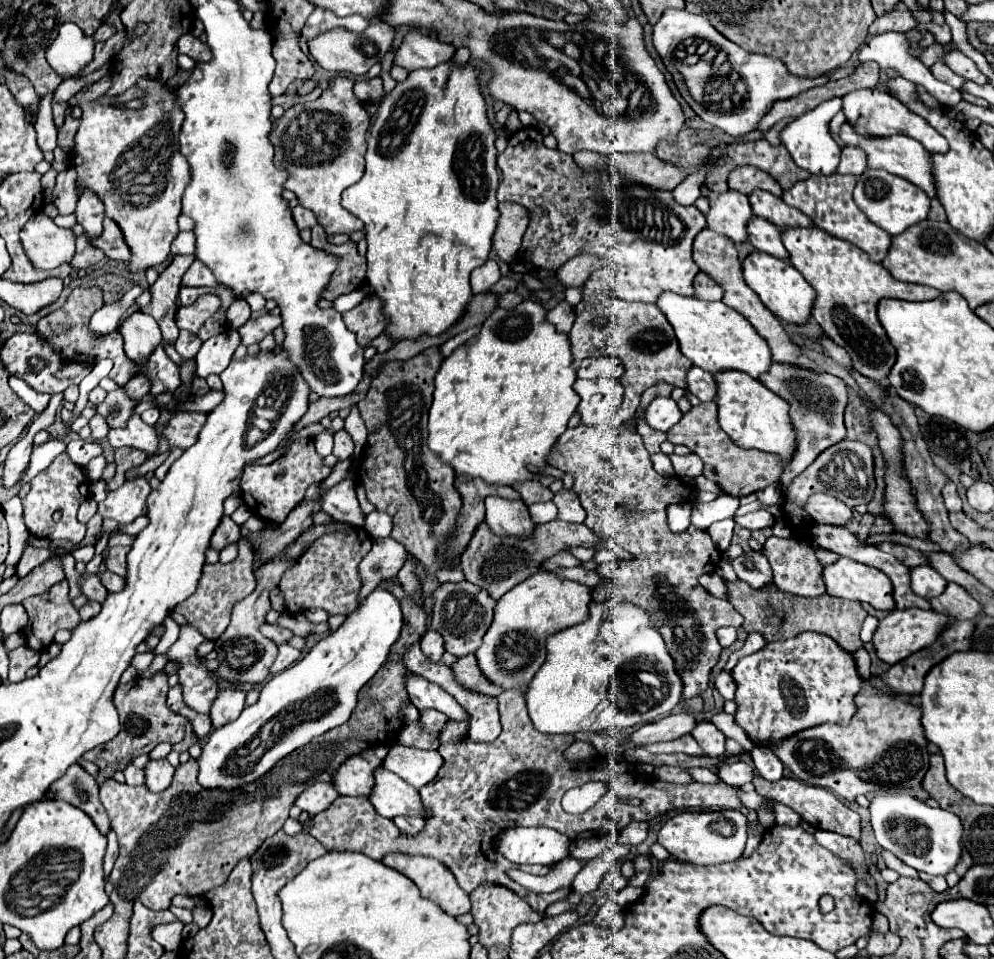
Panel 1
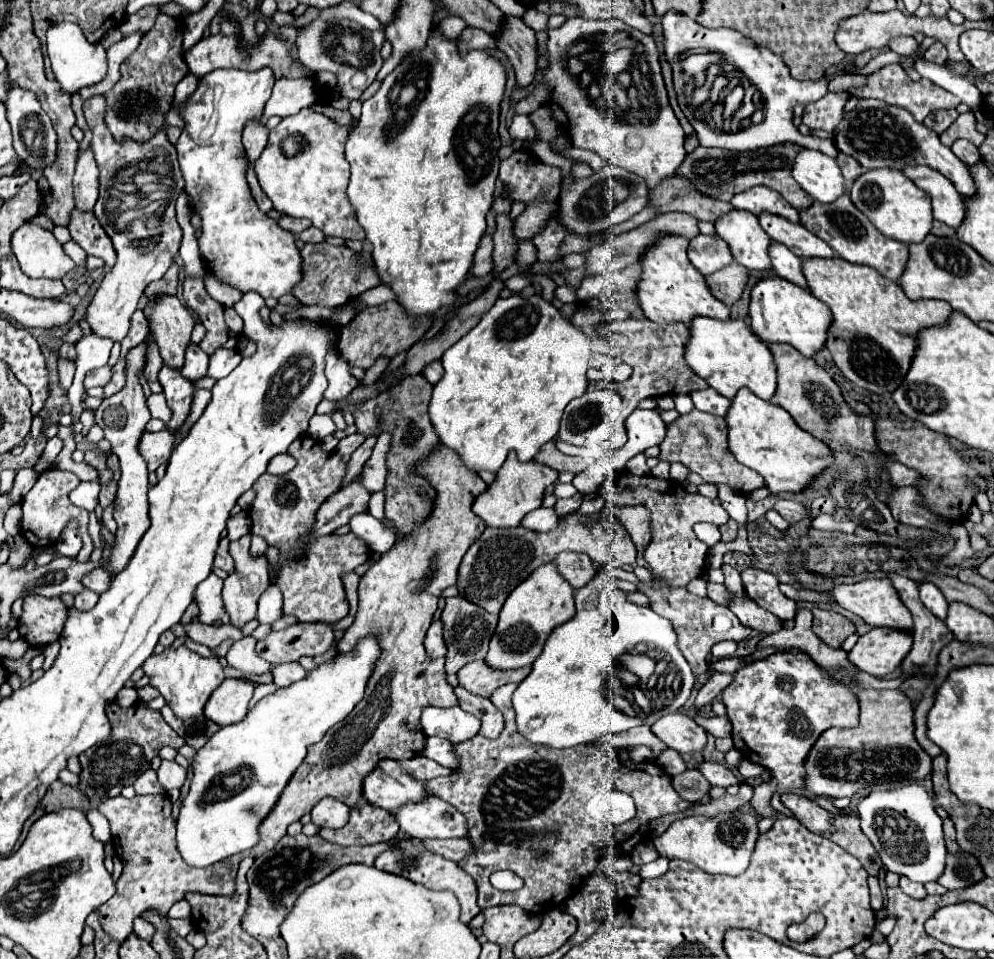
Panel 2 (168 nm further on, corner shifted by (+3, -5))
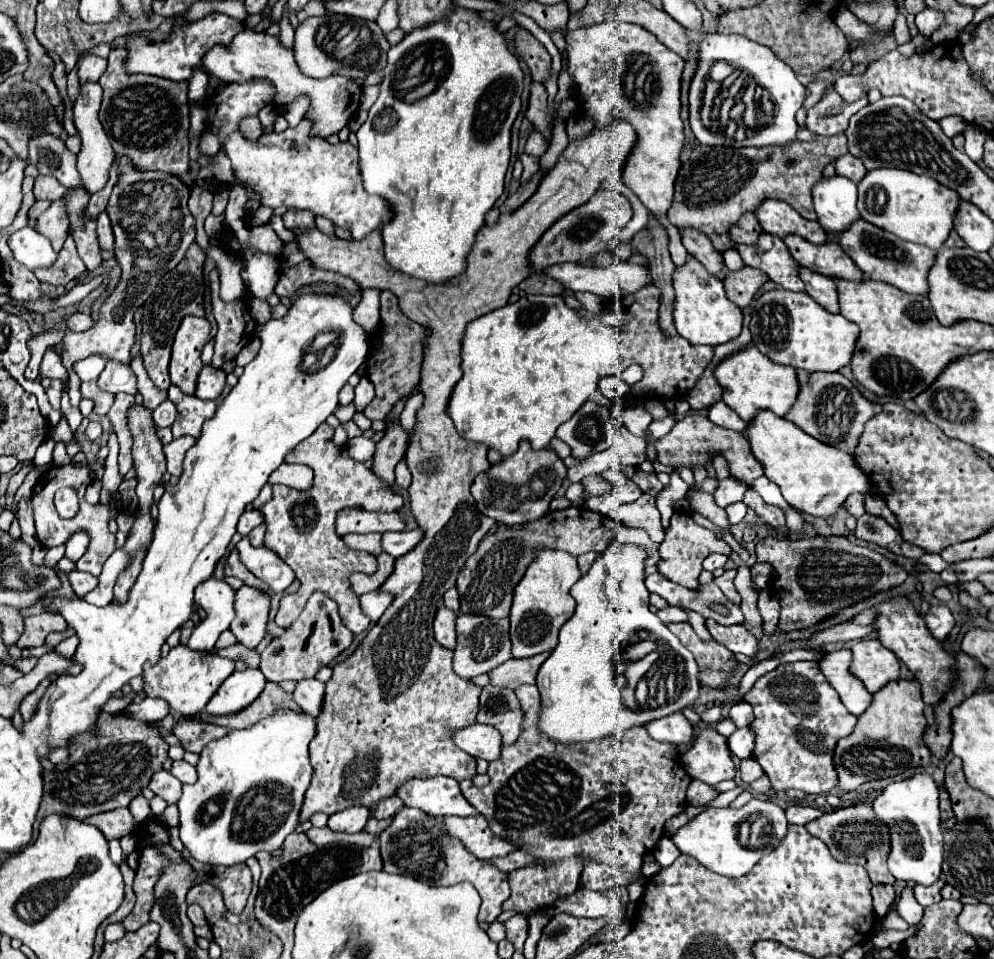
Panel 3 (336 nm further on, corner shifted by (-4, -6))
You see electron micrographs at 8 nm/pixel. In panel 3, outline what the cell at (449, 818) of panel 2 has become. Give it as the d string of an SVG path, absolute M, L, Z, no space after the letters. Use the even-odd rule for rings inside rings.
M444 817L448 833L452 837L462 839L462 843L480 859L506 857L506 853L514 853L518 847L512 841L502 837L494 837L488 827L488 821L478 817Z

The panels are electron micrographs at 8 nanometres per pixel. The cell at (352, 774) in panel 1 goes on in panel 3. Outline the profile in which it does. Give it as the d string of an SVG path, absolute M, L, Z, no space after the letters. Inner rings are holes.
M430 777L430 779L410 779L404 783L398 793L404 805L418 807L428 815L440 817L474 817L480 815L462 795L460 783L452 777Z

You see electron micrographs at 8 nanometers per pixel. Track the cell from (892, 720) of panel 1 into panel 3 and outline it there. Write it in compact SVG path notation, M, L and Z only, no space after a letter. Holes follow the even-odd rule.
M916 679L890 681L886 687L874 693L870 707L858 717L856 729L848 737L838 741L834 765L838 771L840 789L854 791L866 781L894 777L906 773L904 769L926 765L930 759L930 751L922 741L924 731L926 731L924 701Z

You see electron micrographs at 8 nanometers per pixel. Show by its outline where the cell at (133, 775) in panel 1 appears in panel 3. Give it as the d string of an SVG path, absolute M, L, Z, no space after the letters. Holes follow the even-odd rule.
M160 769L158 773L152 775L150 779L150 785L148 785L158 797L166 799L168 803L176 803L180 793L182 793L182 783L170 773L170 771L164 771Z

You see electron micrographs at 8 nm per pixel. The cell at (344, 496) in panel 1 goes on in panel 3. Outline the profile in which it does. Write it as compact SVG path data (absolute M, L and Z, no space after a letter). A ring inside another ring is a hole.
M422 529L402 531L402 533L384 533L382 535L382 549L398 559L406 551L414 549L420 539L422 539Z

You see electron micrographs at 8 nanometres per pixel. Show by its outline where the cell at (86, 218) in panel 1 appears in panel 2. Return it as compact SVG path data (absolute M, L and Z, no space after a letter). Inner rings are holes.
M87 150L79 154L77 158L77 168L75 168L75 178L73 178L73 194L75 194L75 208L81 212L91 212L97 200L97 164L93 160L93 154Z

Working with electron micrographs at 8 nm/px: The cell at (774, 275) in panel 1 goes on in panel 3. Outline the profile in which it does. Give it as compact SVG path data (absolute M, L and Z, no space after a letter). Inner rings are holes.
M772 289L758 297L752 311L750 331L752 343L762 355L770 357L778 365L810 373L834 373L846 367L854 355L854 341L858 339L858 325L842 315L828 313L808 293L794 293L786 289Z

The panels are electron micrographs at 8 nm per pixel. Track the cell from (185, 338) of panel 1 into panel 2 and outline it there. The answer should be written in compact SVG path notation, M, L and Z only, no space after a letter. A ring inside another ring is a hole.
M189 344L185 352L185 364L181 368L181 374L187 380L203 378L207 372L207 362L209 362L209 356L197 344Z

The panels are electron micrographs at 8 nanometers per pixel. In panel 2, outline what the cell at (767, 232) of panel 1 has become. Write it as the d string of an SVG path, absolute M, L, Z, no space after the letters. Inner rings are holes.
M771 242L771 248L769 248L769 256L771 256L771 264L773 264L773 272L801 288L807 288L807 282L805 282L805 276L801 272L801 260L789 252L787 246L779 244L779 242Z

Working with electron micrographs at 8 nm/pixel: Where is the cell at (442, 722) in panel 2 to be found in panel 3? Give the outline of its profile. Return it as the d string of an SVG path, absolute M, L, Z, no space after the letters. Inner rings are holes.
M474 723L470 727L454 731L456 745L472 757L496 761L502 751L502 735L492 725Z

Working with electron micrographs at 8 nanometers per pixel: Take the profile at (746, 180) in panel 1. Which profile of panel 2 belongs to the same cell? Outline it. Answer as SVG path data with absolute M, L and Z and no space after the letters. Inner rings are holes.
M749 188L747 192L739 192L733 196L731 200L733 208L741 208L741 210L749 210L753 214L761 214L761 212L771 212L777 216L783 216L791 222L799 222L799 214L795 208L791 208L791 204L787 204L787 200L783 200L783 196L779 196L779 192L771 190L771 188Z

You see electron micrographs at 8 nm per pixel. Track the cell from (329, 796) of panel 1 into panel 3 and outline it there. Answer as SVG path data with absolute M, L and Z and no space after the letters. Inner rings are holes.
M350 807L346 811L330 815L328 827L340 833L360 833L366 827L370 811L366 807Z

